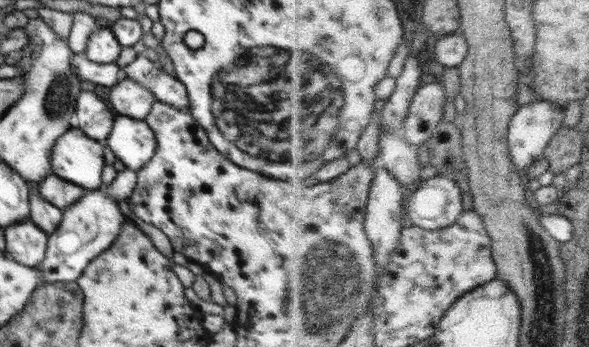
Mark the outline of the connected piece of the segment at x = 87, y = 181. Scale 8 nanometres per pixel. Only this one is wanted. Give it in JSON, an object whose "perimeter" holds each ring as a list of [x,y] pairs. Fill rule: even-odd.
{"perimeter":[[[75,124],[52,149],[51,174],[86,190],[103,187],[104,143],[91,140]]]}

